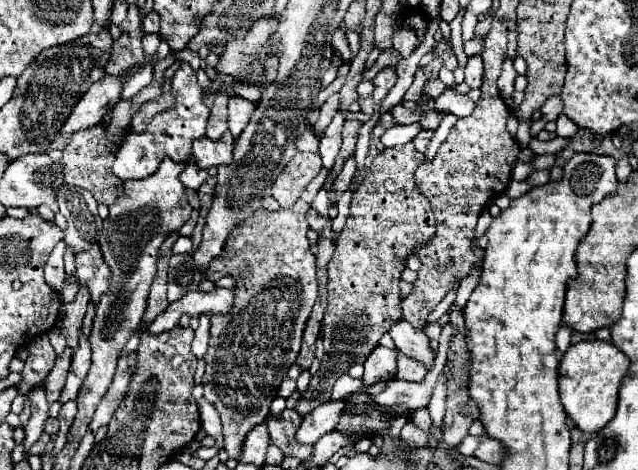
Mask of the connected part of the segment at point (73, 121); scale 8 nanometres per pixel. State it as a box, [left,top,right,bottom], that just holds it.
[61,79,121,135]

